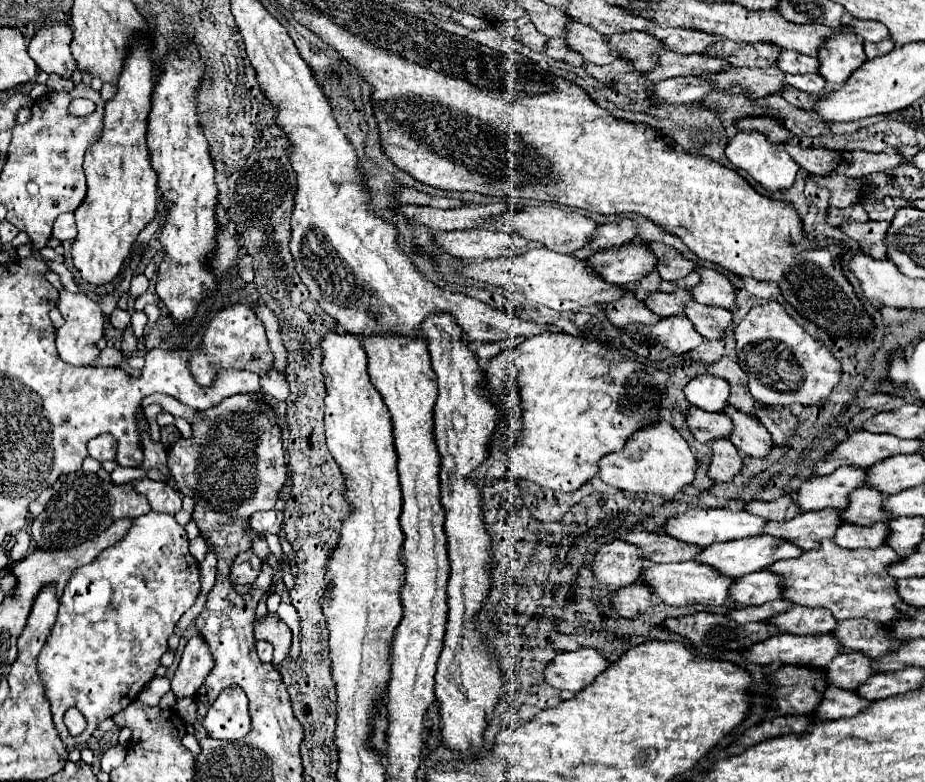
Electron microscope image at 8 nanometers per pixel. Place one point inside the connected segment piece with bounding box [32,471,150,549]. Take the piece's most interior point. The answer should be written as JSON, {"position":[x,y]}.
{"position":[85,506]}

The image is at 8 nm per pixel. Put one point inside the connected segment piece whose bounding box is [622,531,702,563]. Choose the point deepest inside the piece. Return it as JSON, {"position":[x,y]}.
{"position":[660,548]}

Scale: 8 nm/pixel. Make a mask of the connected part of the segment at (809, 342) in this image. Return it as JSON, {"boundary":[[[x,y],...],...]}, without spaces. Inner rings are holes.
{"boundary":[[[776,301],[750,309],[734,329],[734,335],[738,363],[748,375],[748,389],[754,399],[766,405],[816,405],[830,397],[842,377],[838,359],[820,341],[812,339]]]}

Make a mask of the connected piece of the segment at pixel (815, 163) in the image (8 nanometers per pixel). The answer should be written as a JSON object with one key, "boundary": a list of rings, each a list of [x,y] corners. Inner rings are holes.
{"boundary":[[[786,143],[784,149],[810,175],[822,175],[822,177],[830,175],[832,171],[836,171],[836,167],[840,163],[844,163],[842,153],[832,151],[832,149],[802,149],[802,147],[792,145],[792,143]]]}

